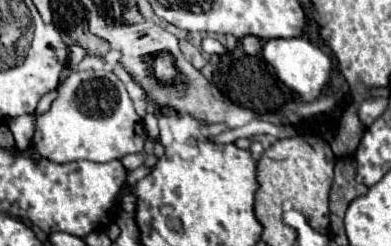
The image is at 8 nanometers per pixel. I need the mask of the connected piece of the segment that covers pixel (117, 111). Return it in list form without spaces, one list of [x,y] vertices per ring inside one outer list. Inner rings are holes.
[[[72,72],[58,84],[56,92],[58,96],[50,110],[36,114],[32,144],[40,156],[56,164],[70,164],[76,160],[110,162],[120,160],[126,154],[144,152],[146,130],[134,112],[132,98],[114,72]]]

